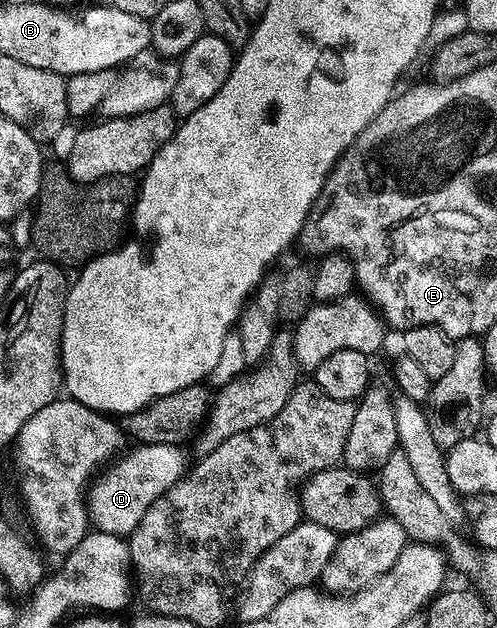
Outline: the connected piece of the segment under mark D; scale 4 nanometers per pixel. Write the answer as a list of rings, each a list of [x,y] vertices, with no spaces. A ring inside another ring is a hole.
[[[170,444],[139,445],[118,467],[95,483],[89,499],[90,522],[99,533],[127,539],[138,528],[142,516],[174,483],[190,470],[190,461],[180,446]]]

